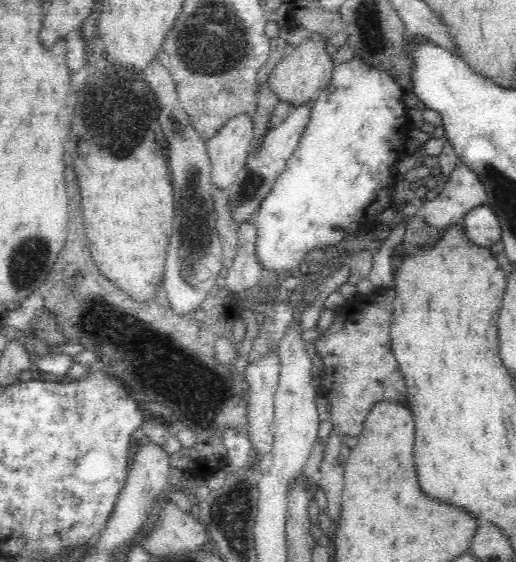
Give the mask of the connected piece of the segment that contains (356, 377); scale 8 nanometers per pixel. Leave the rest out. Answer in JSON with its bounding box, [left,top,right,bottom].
[311,285,407,520]

